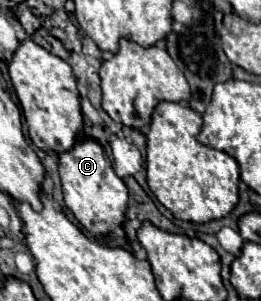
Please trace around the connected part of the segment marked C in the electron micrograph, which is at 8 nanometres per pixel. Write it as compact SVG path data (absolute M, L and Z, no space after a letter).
M80 139L72 151L60 155L60 179L64 191L64 203L74 217L94 237L106 237L114 229L122 227L128 209L128 189L124 181L114 173L114 167L104 149L92 139Z

